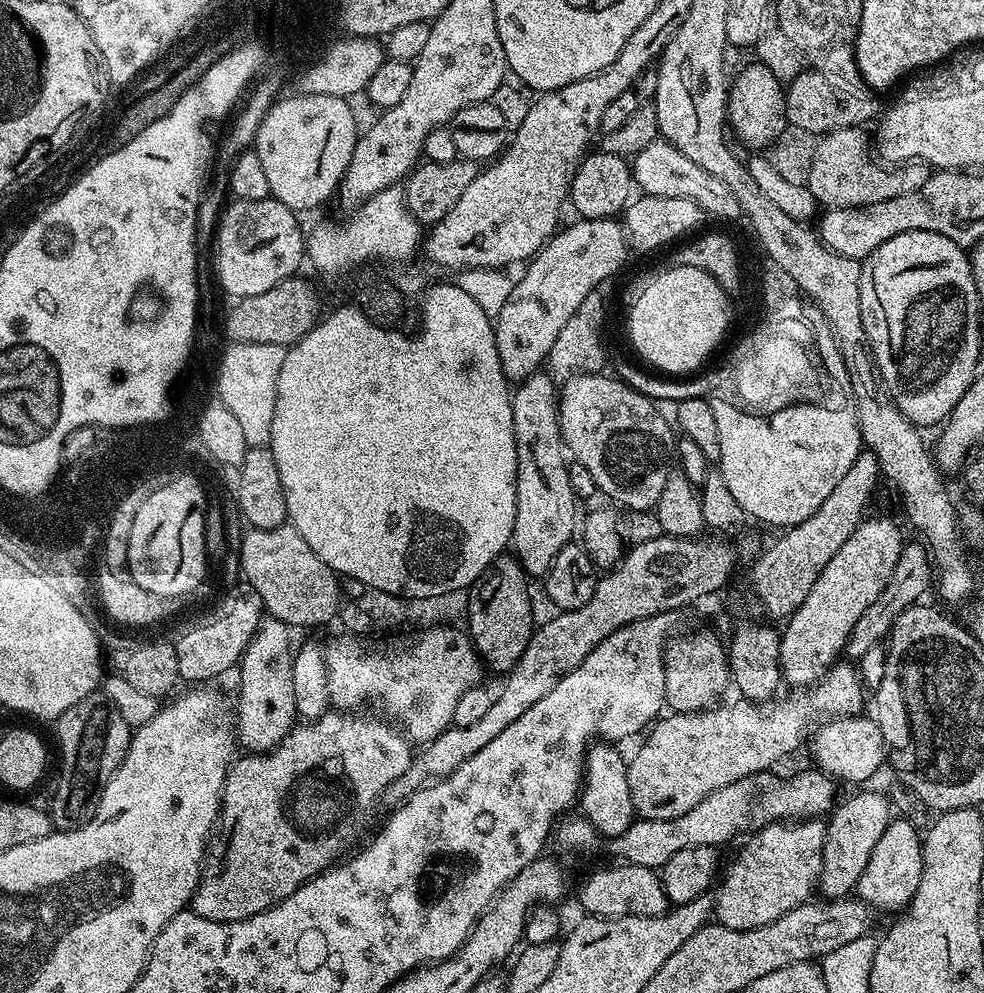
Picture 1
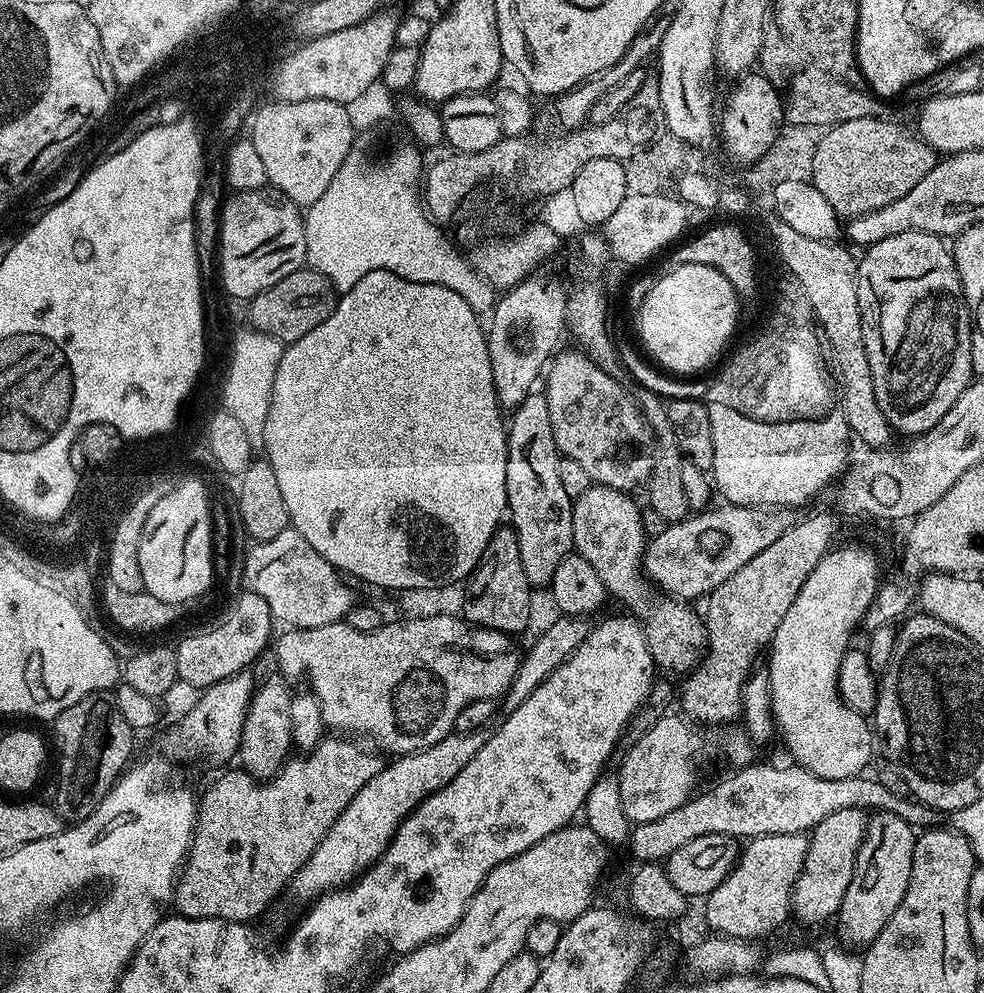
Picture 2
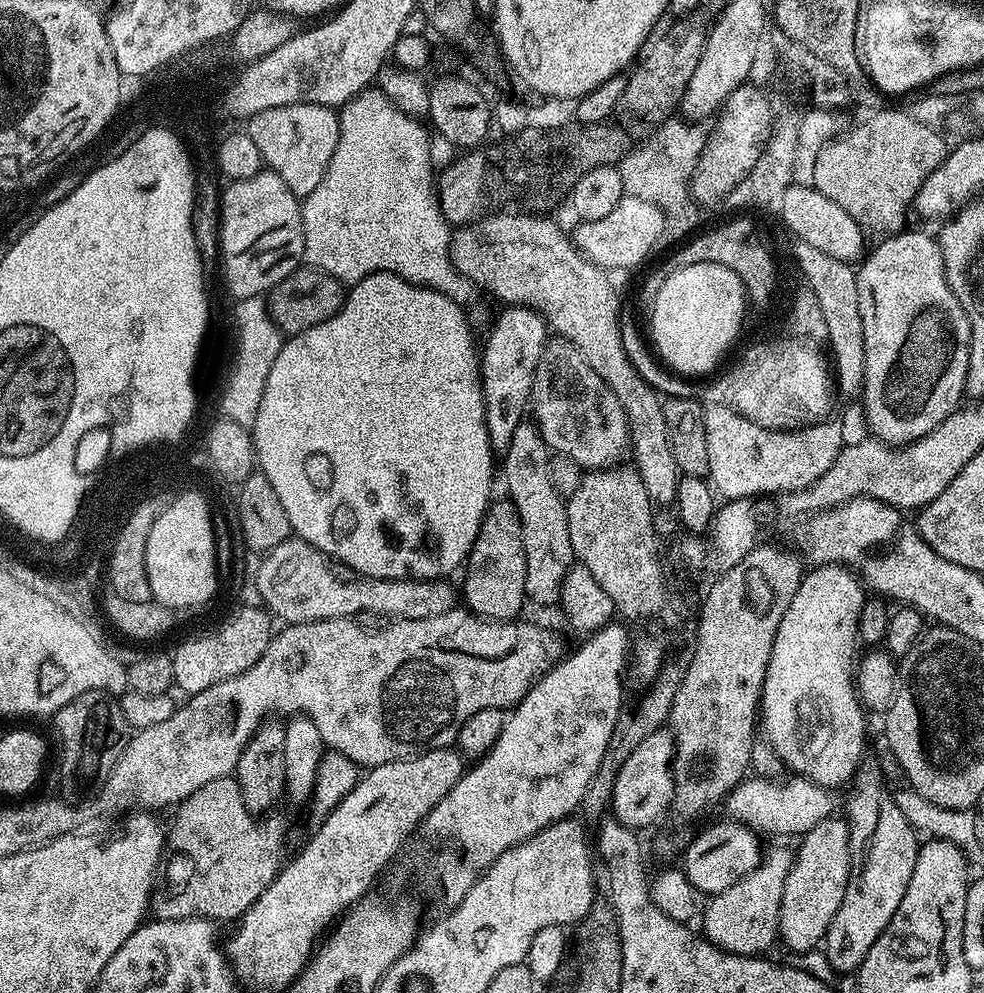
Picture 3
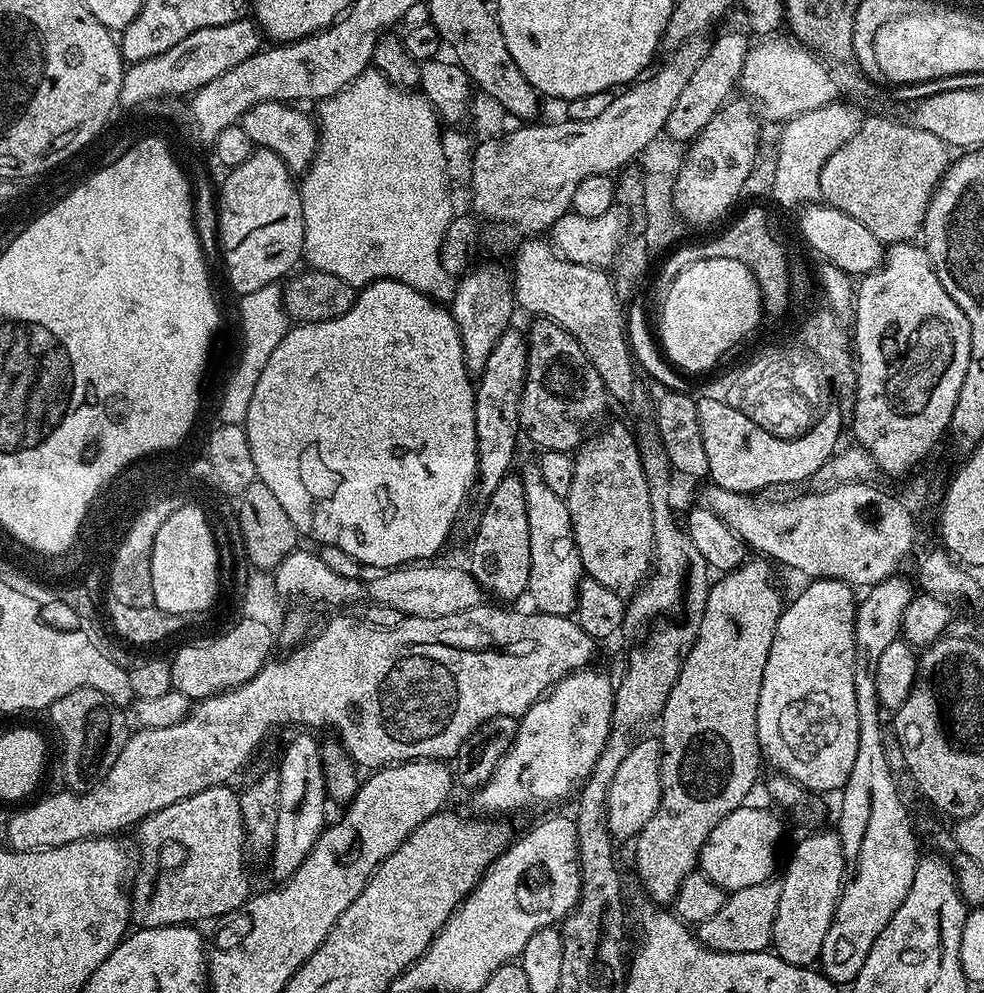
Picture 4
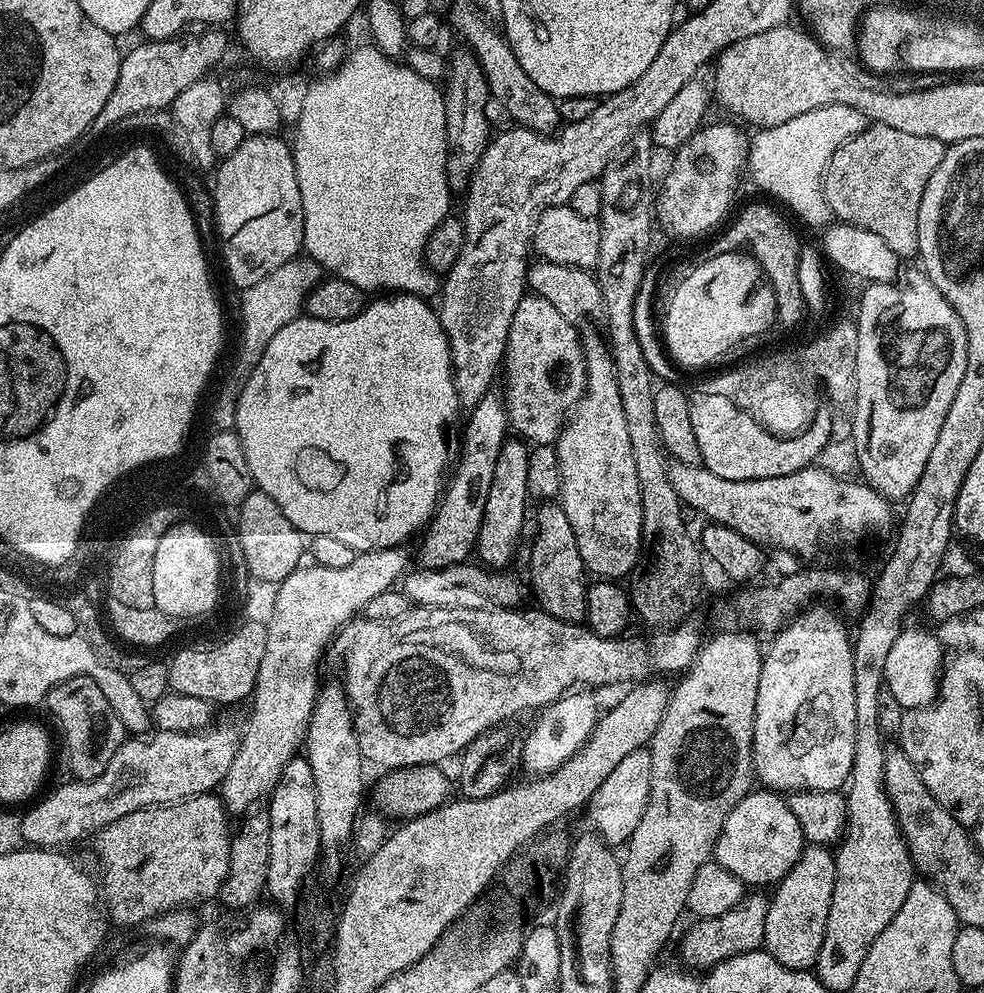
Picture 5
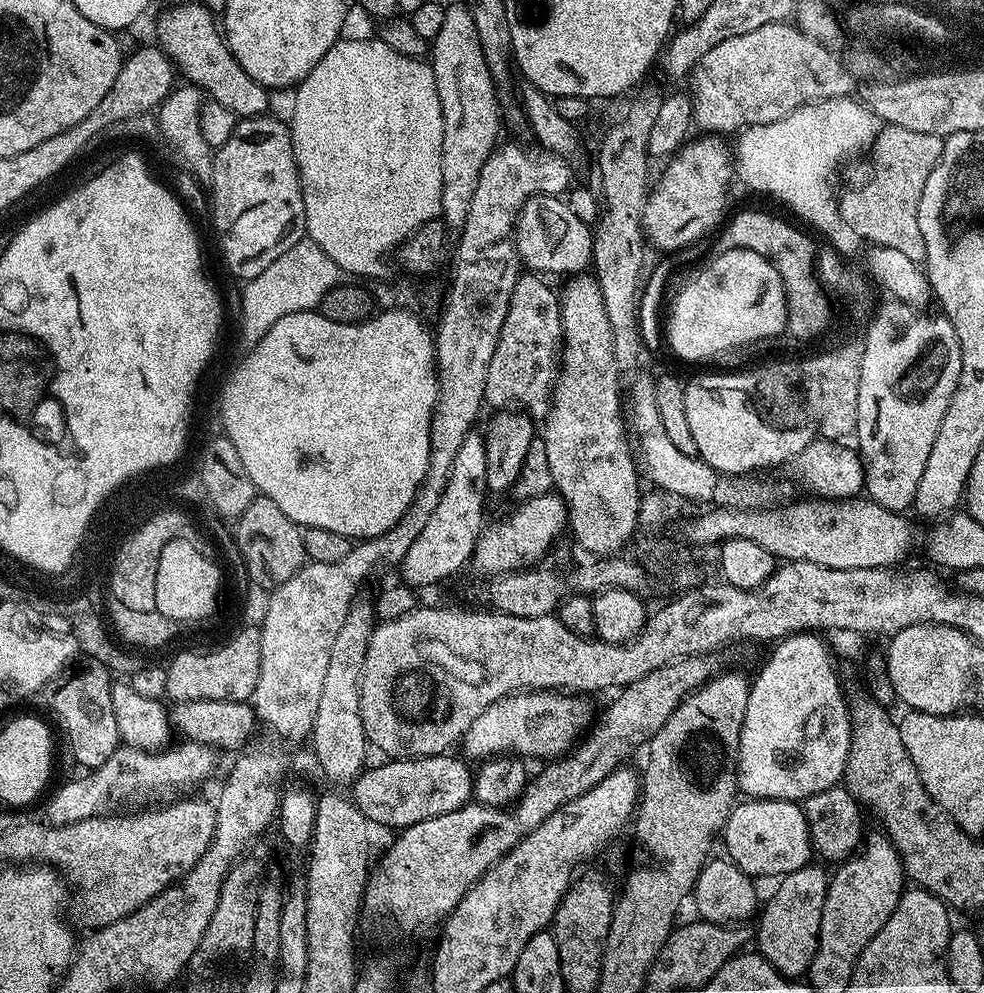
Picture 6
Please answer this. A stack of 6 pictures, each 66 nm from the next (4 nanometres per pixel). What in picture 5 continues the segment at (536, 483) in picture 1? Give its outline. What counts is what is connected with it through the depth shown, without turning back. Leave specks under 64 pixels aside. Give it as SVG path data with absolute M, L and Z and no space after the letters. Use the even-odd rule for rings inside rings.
M544 502L536 512L536 537L532 540L532 588L536 591L539 607L546 614L558 618L562 622L583 625L588 615L588 590L586 587L586 569L582 562L582 554L578 554L578 542L574 538L574 530L570 530L570 518L560 509L559 503Z

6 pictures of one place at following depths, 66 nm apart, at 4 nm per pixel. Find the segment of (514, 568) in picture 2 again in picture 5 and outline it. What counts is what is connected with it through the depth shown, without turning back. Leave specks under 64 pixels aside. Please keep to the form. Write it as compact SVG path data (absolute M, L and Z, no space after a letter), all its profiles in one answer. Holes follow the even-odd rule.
M520 438L504 441L502 454L494 466L494 478L490 482L490 494L486 494L486 506L482 514L482 526L474 549L479 563L489 570L504 570L516 556L516 543L524 528L524 511L528 508L528 453L529 445Z

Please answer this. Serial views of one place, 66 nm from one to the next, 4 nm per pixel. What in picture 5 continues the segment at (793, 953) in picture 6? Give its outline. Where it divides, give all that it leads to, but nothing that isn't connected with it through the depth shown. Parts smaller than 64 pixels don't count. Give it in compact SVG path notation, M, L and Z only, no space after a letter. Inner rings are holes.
M814 844L805 847L794 866L775 885L766 910L766 934L762 945L782 966L794 970L816 967L822 938L826 938L826 918L830 914L830 898L834 894L836 858L831 847Z

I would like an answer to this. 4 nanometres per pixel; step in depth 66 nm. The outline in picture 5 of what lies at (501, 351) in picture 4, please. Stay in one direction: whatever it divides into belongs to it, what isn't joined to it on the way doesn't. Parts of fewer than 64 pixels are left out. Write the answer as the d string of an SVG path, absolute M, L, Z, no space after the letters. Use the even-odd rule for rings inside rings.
M489 390L477 404L471 405L469 412L472 413L464 424L463 449L460 452L456 473L453 476L451 473L436 515L432 517L423 533L425 536L420 544L419 563L426 568L445 568L462 564L473 555L482 526L486 494L490 494L490 482L494 478L494 466L498 463L498 454L502 454L504 441L510 436L503 391Z

